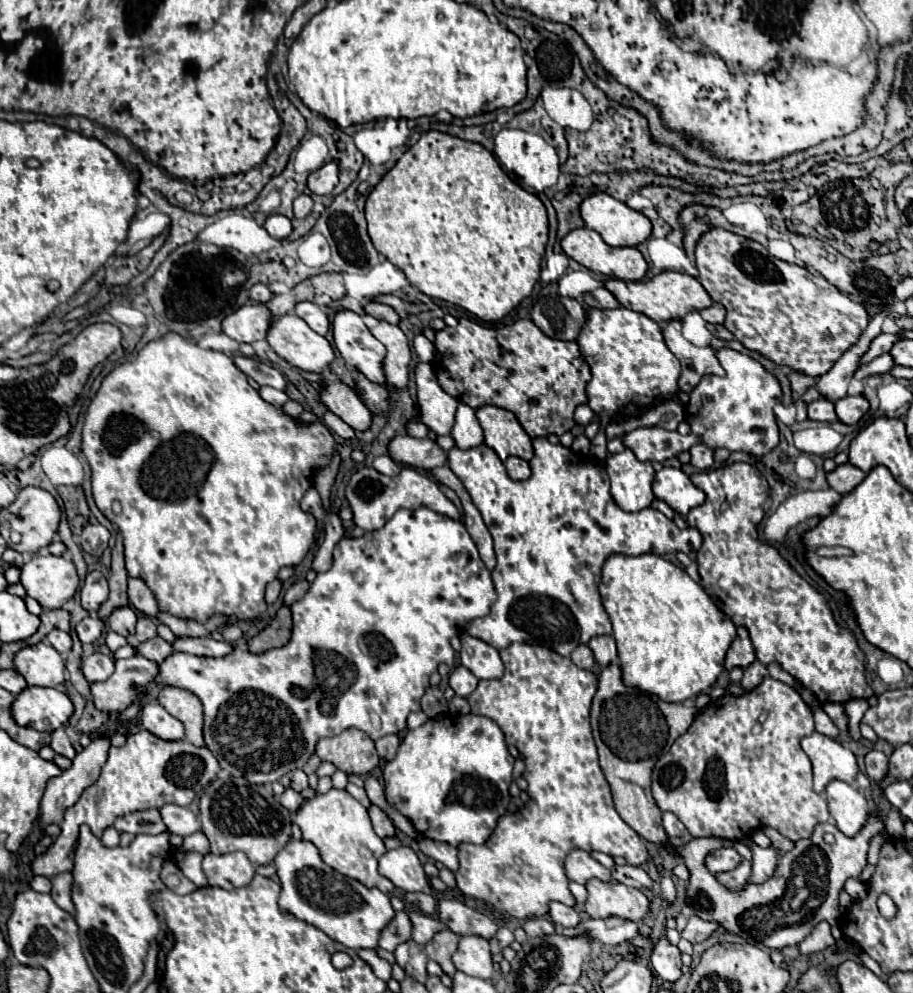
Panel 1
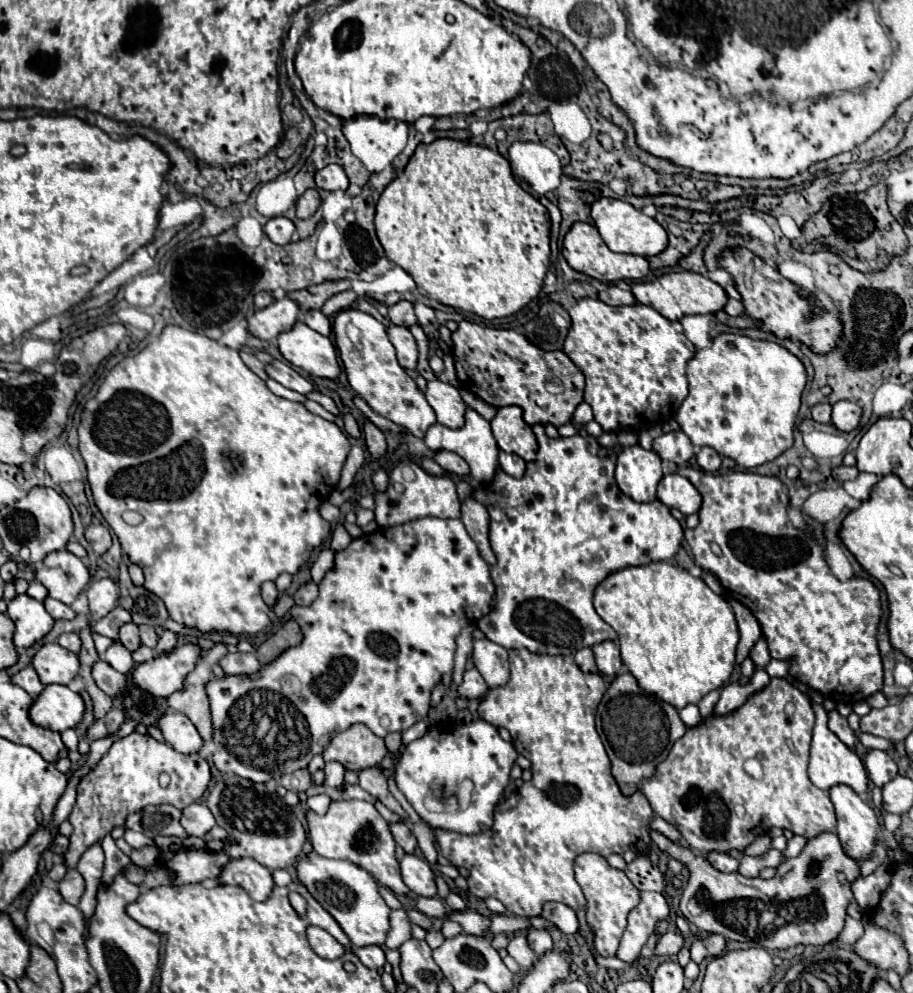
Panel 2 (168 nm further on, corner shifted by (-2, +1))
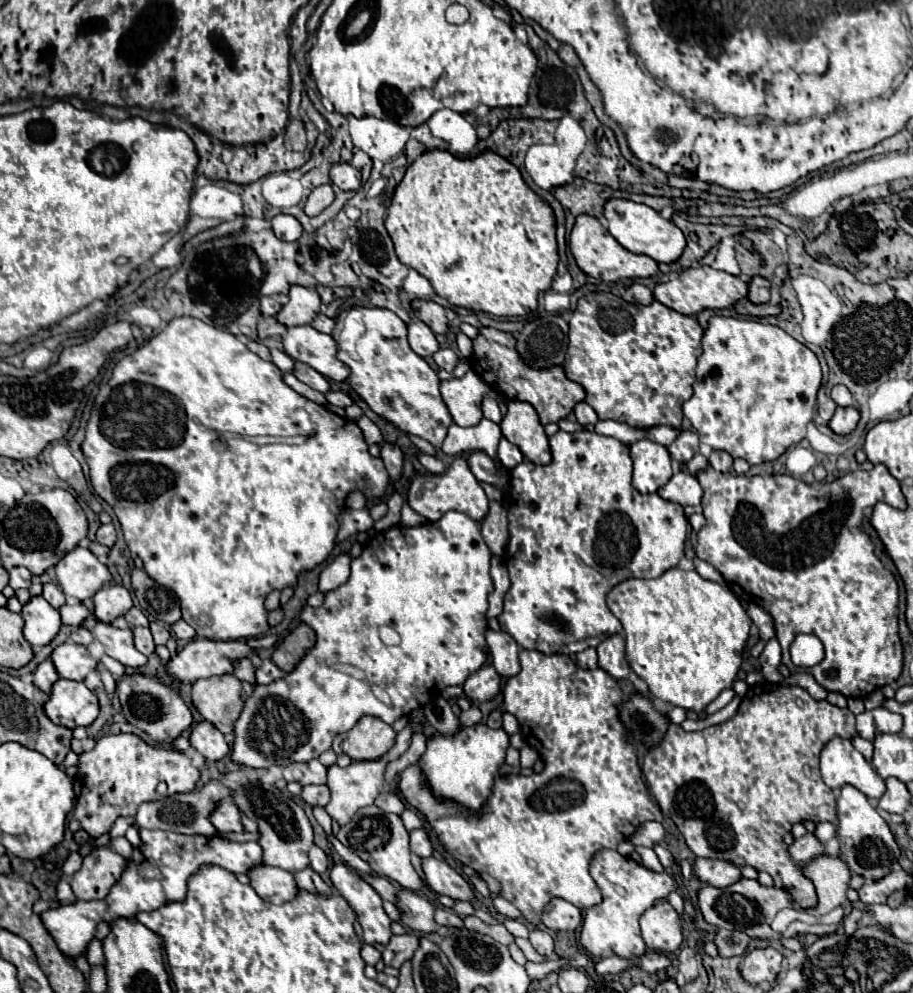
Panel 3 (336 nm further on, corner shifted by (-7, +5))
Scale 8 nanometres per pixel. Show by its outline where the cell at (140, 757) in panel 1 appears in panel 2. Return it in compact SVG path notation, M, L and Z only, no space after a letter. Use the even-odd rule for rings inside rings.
M138 732L120 738L112 744L98 766L92 768L78 784L76 804L68 816L68 822L74 830L70 836L70 846L64 852L64 866L76 868L82 852L100 842L114 828L122 826L128 814L138 812L148 804L172 804L182 810L206 792L208 782L210 766L198 752L180 754L172 746ZM162 772L170 774L172 778L166 788L162 788L158 782L158 776Z

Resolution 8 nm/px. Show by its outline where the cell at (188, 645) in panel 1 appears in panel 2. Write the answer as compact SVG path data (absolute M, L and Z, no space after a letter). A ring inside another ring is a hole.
M228 652L218 660L226 674L254 674L260 668L260 662L252 652Z

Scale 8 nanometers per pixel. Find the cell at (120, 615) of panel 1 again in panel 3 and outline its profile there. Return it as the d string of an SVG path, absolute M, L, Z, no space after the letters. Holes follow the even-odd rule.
M137 626L137 628L133 628L133 634L135 634L135 646L137 646L137 650L143 652L145 656L151 656L155 652L151 630L143 628L143 626Z

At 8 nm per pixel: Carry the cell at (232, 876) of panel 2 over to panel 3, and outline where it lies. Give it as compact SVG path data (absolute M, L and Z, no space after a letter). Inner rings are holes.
M261 864L249 870L249 878L251 878L251 886L255 888L255 892L271 904L291 902L299 894L299 886L293 874L281 868Z

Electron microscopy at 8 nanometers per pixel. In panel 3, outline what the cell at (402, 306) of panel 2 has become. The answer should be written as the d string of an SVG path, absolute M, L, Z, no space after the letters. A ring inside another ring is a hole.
M413 300L411 314L415 318L423 320L429 328L433 328L435 334L445 334L449 330L449 320L447 320L445 308L431 300Z

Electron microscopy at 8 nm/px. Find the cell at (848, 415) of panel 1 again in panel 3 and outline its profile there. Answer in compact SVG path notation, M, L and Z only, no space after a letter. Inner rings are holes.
M837 408L833 418L829 420L829 428L839 436L847 436L855 430L857 422L859 422L859 412L855 408Z

